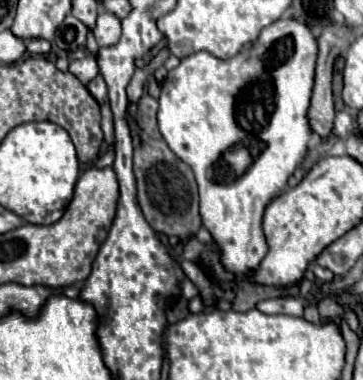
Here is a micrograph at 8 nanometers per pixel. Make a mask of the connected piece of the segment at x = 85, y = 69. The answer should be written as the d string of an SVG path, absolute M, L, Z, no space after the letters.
M83 57L69 63L69 73L73 73L83 85L87 85L91 79L95 79L95 75L99 73L99 67L95 57Z

